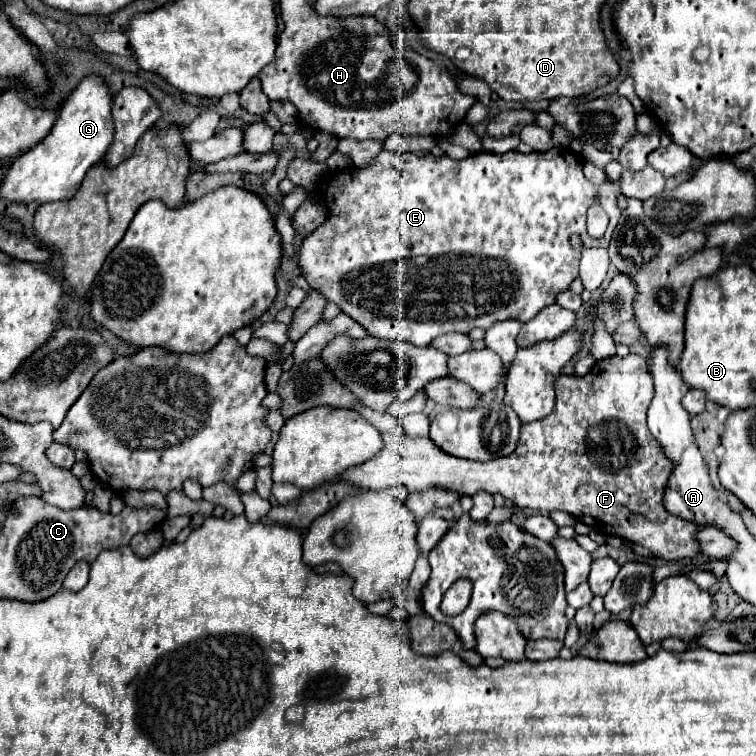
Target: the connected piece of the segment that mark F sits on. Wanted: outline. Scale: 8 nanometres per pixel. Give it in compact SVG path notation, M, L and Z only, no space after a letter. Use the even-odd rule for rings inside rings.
M628 354L628 356L610 356L610 358L604 358L604 360L598 360L594 364L594 368L590 370L590 374L584 376L584 378L574 378L574 376L564 376L564 374L558 376L556 382L554 382L554 390L556 390L556 400L554 400L552 414L548 414L548 416L544 416L536 422L522 424L518 446L510 456L496 458L496 460L490 460L490 462L474 462L474 460L464 460L464 458L456 458L456 456L450 456L446 452L440 452L440 448L436 448L436 444L432 444L430 438L410 438L410 436L404 436L404 434L386 434L384 436L384 448L372 460L366 460L358 466L348 468L340 476L340 480L348 482L352 486L356 484L356 488L362 490L362 492L364 490L384 490L384 488L392 488L392 486L400 486L400 484L406 486L410 492L420 492L420 488L440 486L440 488L452 488L452 490L456 490L460 494L466 494L466 496L472 496L480 490L486 490L490 494L502 494L506 500L512 500L518 508L538 510L540 514L548 514L552 510L564 510L564 512L572 514L576 520L588 524L592 530L598 530L598 532L604 532L604 534L614 534L614 536L620 536L622 540L628 540L632 544L640 544L640 546L648 548L650 552L654 552L658 558L664 558L664 560L692 560L692 558L698 558L700 550L698 550L698 544L694 542L694 534L696 534L696 530L700 530L700 526L692 524L688 520L680 520L678 516L672 516L662 504L662 492L664 492L664 484L668 482L672 462L664 456L664 452L656 444L656 440L652 440L652 434L648 432L648 426L646 426L646 410L648 410L650 400L654 396L654 382L652 382L652 374L650 374L646 358L638 356L638 354Z

